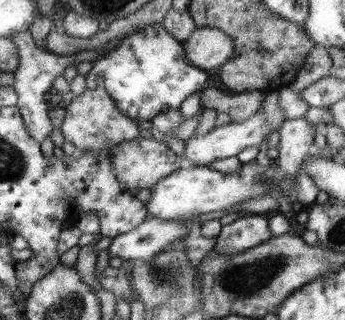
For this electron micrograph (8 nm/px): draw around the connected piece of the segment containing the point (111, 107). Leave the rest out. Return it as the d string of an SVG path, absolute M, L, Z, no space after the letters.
M103 77L97 78L97 88L87 89L82 95L68 98L64 106L65 118L61 123L61 134L64 139L75 145L77 152L92 151L99 153L104 148L116 146L122 141L129 141L139 136L138 127L133 120L119 112L117 104L104 88Z

